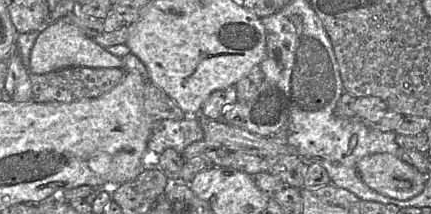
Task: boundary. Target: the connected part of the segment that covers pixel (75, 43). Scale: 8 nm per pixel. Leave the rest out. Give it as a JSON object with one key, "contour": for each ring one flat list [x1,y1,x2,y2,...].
{"contour":[[66,17,43,26,30,53,29,71,46,74,68,67,120,68,121,58,109,53,70,24]]}

